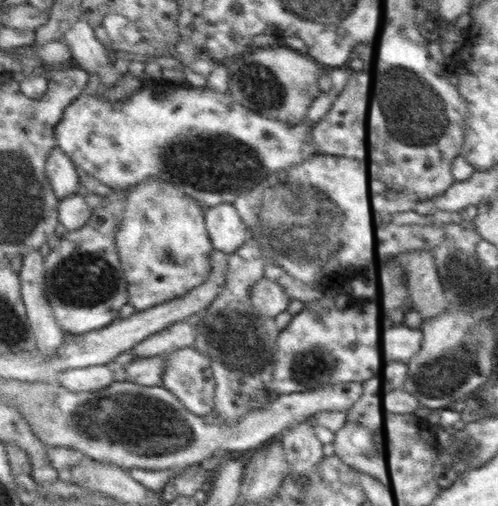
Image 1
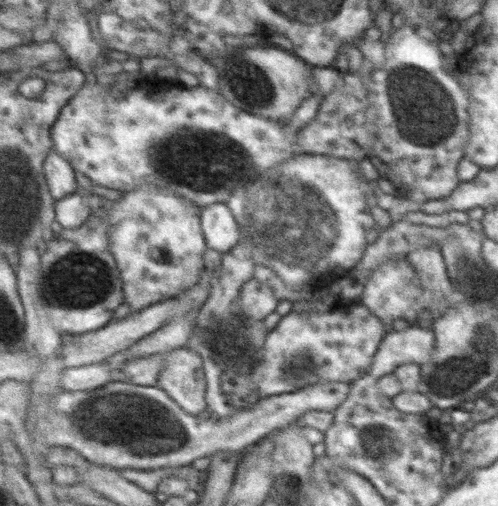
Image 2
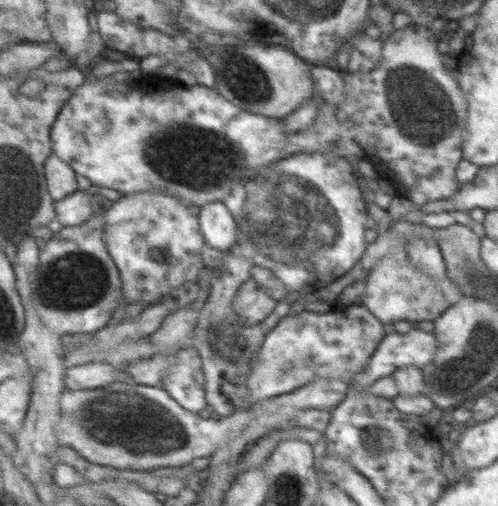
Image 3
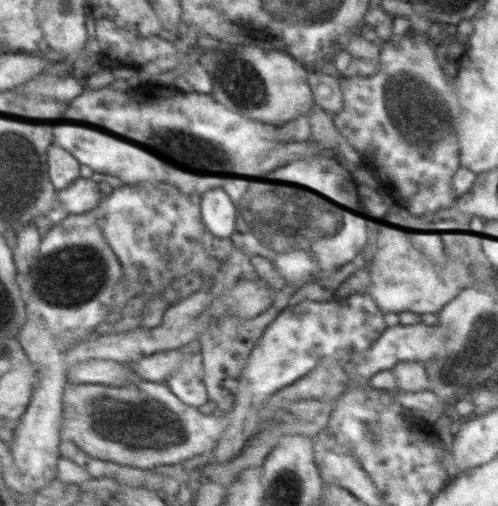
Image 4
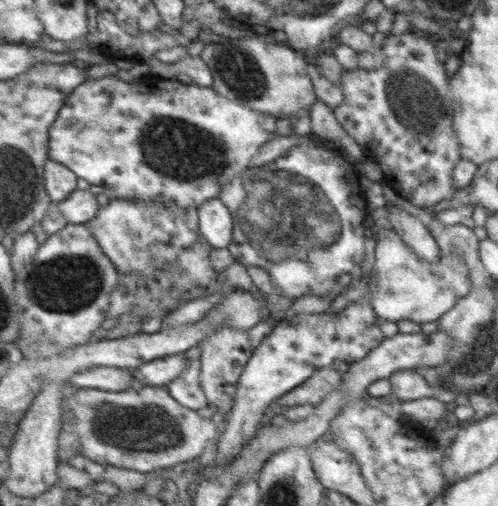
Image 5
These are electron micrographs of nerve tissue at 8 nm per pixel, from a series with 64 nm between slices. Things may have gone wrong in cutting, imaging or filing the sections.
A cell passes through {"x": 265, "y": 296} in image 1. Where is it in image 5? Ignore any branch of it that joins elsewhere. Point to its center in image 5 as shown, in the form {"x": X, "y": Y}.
{"x": 21, "y": 386}

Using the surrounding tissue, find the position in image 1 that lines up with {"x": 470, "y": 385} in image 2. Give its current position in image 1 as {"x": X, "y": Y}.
{"x": 460, "y": 385}

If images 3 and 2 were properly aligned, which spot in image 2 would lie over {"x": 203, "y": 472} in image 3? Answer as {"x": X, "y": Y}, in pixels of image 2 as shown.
{"x": 203, "y": 472}

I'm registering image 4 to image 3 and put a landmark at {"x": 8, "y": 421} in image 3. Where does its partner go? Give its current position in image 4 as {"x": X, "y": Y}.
{"x": 9, "y": 416}

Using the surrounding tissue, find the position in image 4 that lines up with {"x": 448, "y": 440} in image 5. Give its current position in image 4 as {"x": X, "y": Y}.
{"x": 449, "y": 435}

